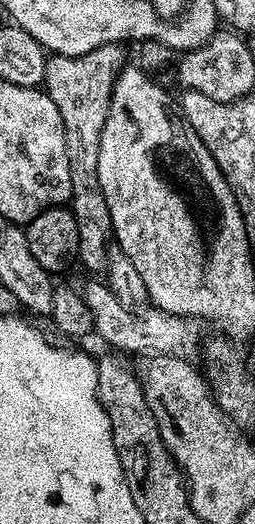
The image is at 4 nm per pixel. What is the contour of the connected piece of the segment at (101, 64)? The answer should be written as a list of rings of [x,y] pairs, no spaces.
[[[109,43],[92,53],[83,55],[51,54],[46,61],[44,90],[52,97],[56,109],[60,109],[60,121],[64,125],[64,141],[68,149],[68,169],[72,173],[72,193],[68,204],[76,217],[76,229],[80,233],[78,259],[86,263],[105,264],[108,259],[106,242],[111,242],[112,228],[108,201],[100,189],[98,162],[100,161],[100,133],[108,117],[108,105],[114,82],[124,66],[123,48]]]

